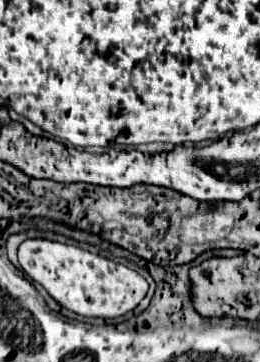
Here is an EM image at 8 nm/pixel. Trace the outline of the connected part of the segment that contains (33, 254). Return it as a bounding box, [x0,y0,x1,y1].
[18,240,148,318]

